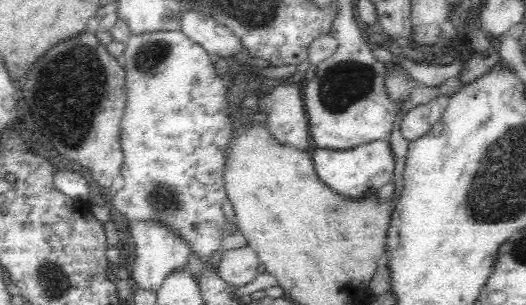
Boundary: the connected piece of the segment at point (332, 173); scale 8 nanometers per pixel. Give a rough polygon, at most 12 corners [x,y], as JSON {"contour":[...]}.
{"contour":[[388,140],[315,148],[316,172],[348,198],[393,181]]}

